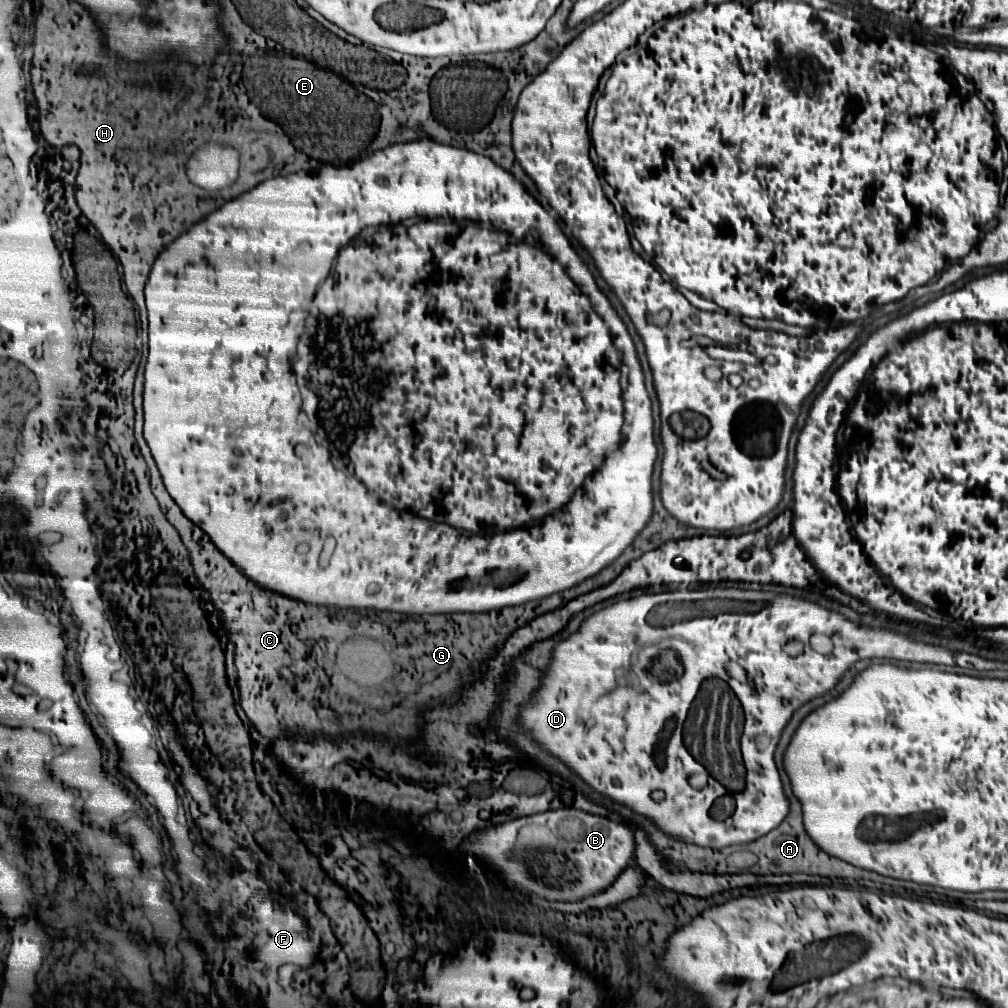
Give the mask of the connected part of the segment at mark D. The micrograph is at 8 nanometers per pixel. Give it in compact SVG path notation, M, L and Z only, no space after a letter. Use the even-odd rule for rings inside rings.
M705 585L701 590L645 593L631 600L619 600L589 616L575 634L555 646L553 662L541 680L541 690L533 702L529 702L531 710L527 708L529 704L521 708L521 724L545 750L559 756L597 792L649 816L659 828L679 840L725 848L757 840L785 820L789 814L789 800L783 792L775 764L777 740L793 712L835 688L855 662L867 658L945 666L963 666L965 662L949 650L913 642L907 636L887 630L857 626L841 614L829 612L807 600L775 592L715 585ZM707 598L733 600L733 612L679 622L647 620L649 612L659 604L677 602L677 606L683 606L687 600L697 602ZM813 632L833 636L835 648L831 656L821 656L809 648L809 636ZM787 640L803 642L803 652L799 656L785 654L783 646ZM667 650L677 652L683 672L677 678L659 680L647 672L647 666L653 656L665 654ZM729 660L735 660L745 668L749 682L741 684L725 674L725 662ZM707 678L725 680L745 712L741 754L747 770L747 784L745 790L737 792L737 808L727 820L715 820L711 816L711 806L725 794L725 786L713 780L713 776L689 756L681 742L681 716L685 716L685 704L693 702L697 688ZM669 720L675 728L665 742L665 764L659 768L655 758L659 734ZM697 772L707 776L707 786L701 790L689 784L689 778ZM655 790L665 792L661 802L651 798Z

